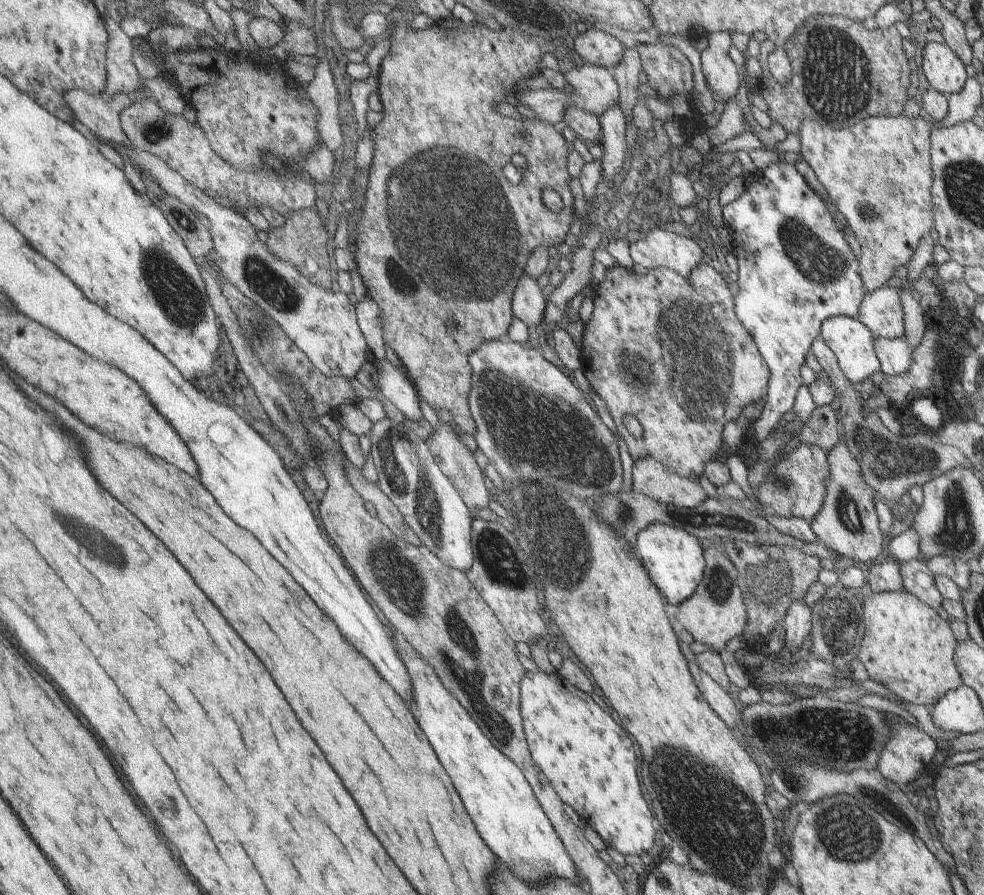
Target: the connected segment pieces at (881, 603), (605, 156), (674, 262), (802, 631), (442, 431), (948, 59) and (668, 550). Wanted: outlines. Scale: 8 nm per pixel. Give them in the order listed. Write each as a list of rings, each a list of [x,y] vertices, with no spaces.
[[[904,589],[894,592],[870,592],[869,597],[860,601],[864,626],[857,660],[864,667],[870,680],[885,686],[901,701],[915,706],[923,705],[925,708],[931,707],[944,698],[946,693],[962,685],[957,678],[957,672],[960,670],[956,666],[955,638],[949,626],[927,604],[923,604],[911,592]]]
[[[613,104],[599,116],[598,122],[602,131],[602,155],[599,193],[604,191],[605,185],[613,180],[621,169],[626,157],[628,139],[625,138],[625,118],[621,114],[618,104]]]
[[[660,227],[649,229],[643,239],[629,243],[629,256],[645,269],[663,266],[684,276],[702,263],[701,250],[691,237]]]
[[[803,598],[791,600],[781,623],[785,630],[785,642],[787,642],[785,646],[787,646],[789,656],[791,653],[797,653],[799,648],[803,646],[805,638],[809,636],[810,618],[811,608],[805,604]]]
[[[440,422],[437,424],[437,426],[435,426],[435,432],[433,431],[433,434],[424,442],[439,471],[446,476],[448,483],[452,484],[459,498],[463,500],[463,504],[467,506],[469,518],[474,519],[477,516],[478,509],[487,506],[490,498],[485,484],[483,484],[481,470],[479,470],[473,454],[469,451],[469,448],[459,440],[458,434],[455,434],[455,431],[451,430],[451,426],[447,423],[444,424]]]
[[[929,42],[923,48],[922,54],[923,76],[932,90],[941,92],[944,96],[961,92],[967,80],[967,72],[949,46],[944,43]]]
[[[659,522],[645,526],[635,536],[634,554],[641,560],[649,578],[656,584],[660,594],[668,599],[670,606],[676,607],[688,600],[700,585],[701,572],[704,572],[705,566],[701,546],[695,537],[691,538],[691,534],[677,526],[667,526]]]

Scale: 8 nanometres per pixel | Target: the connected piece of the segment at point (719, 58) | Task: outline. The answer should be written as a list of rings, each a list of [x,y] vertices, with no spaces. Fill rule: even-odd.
[[[726,31],[705,36],[708,46],[700,53],[701,72],[711,96],[718,97],[715,109],[721,111],[726,103],[735,101],[739,88],[739,70],[727,55],[731,46],[730,34]]]

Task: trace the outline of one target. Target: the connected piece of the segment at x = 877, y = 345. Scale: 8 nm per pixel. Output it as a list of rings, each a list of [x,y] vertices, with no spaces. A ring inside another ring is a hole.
[[[880,338],[873,339],[875,357],[880,365],[880,371],[885,375],[901,375],[913,362],[913,352],[906,351],[907,339],[901,338]]]

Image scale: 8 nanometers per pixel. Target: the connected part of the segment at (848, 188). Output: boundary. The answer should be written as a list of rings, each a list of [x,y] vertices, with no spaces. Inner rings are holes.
[[[898,115],[863,118],[847,127],[831,127],[811,120],[801,120],[798,130],[799,153],[813,171],[827,196],[834,202],[839,217],[851,229],[860,252],[859,278],[864,293],[884,287],[893,272],[909,262],[919,246],[919,238],[931,232],[931,170],[929,170],[929,120]]]

